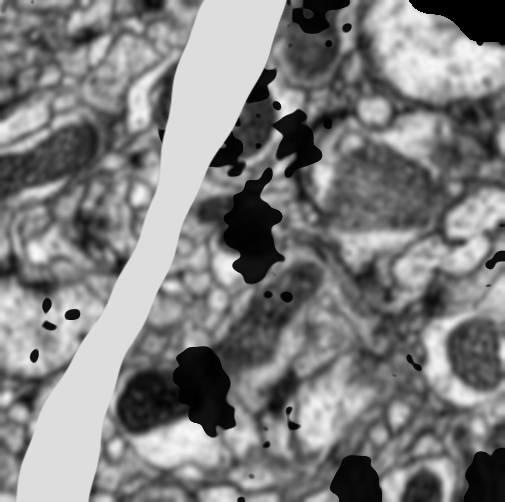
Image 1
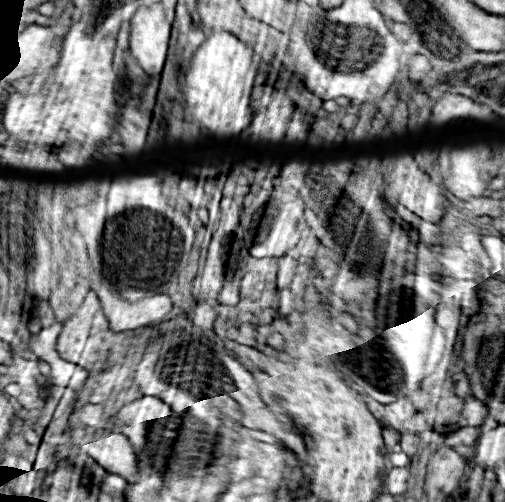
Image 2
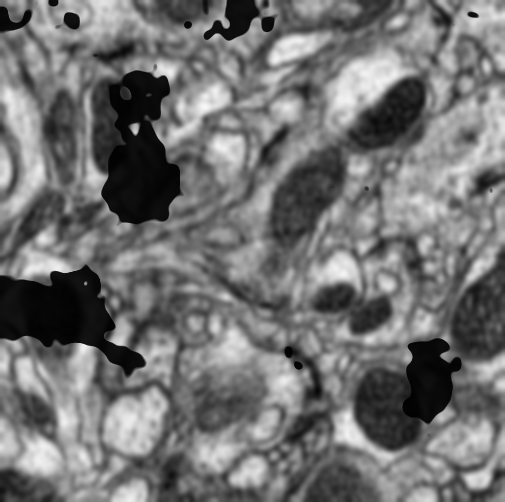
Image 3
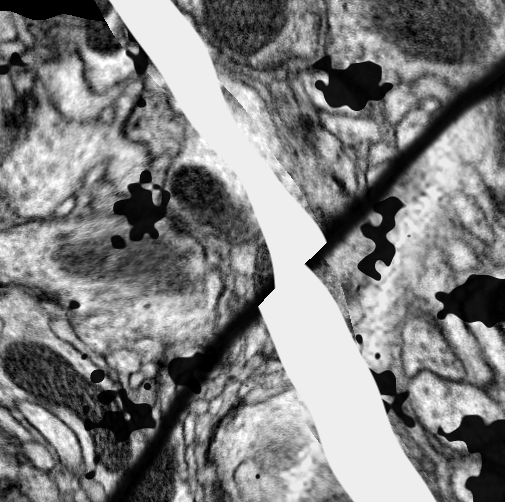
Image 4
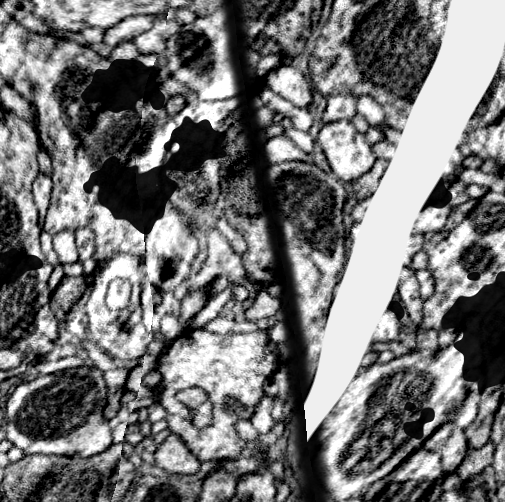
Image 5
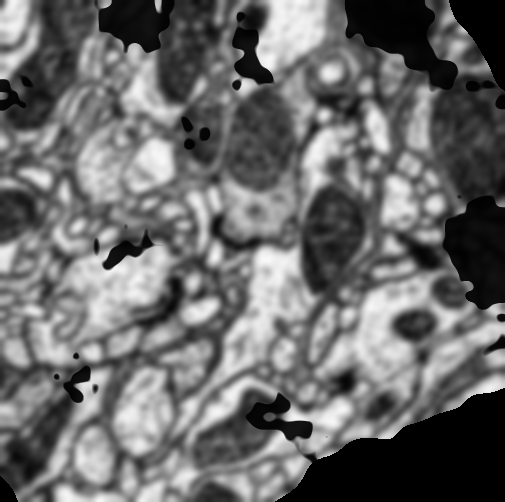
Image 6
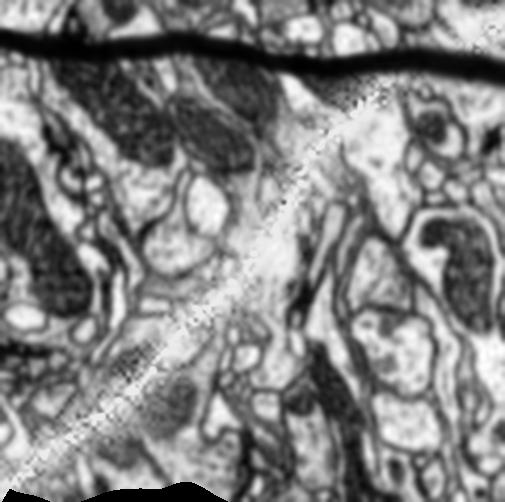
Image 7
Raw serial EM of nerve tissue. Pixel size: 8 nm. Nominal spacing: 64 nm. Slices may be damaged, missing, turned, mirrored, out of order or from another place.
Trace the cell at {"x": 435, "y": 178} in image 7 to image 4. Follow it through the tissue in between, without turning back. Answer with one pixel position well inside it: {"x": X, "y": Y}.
{"x": 460, "y": 256}

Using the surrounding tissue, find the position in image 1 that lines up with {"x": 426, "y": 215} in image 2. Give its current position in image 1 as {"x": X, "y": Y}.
{"x": 298, "y": 438}

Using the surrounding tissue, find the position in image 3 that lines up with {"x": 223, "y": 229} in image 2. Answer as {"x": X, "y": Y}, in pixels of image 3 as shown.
{"x": 350, "y": 337}

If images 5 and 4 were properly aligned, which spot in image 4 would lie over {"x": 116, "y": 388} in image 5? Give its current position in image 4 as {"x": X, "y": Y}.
{"x": 178, "y": 445}

